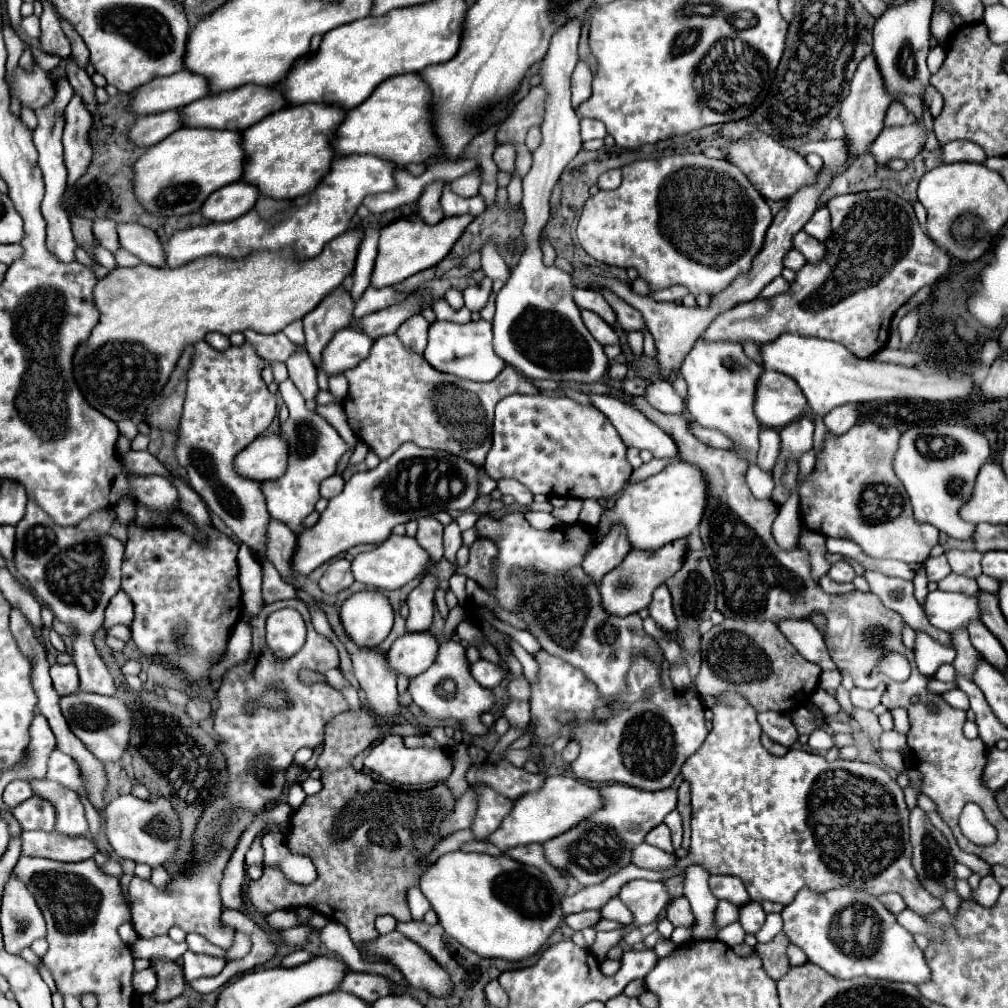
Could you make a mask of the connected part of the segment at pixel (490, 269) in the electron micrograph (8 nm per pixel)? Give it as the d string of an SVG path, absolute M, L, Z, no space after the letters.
M491 244L481 250L481 268L483 268L483 272L485 272L491 280L501 280L501 282L505 282L505 280L509 278L509 268L507 268L507 264L505 264L503 258L499 256L497 248L491 246Z

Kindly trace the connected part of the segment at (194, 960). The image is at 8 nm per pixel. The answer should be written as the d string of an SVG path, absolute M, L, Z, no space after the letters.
M185 952L183 954L183 968L185 968L185 978L187 982L203 976L215 976L223 970L225 960L207 956L207 954L195 954L195 952Z

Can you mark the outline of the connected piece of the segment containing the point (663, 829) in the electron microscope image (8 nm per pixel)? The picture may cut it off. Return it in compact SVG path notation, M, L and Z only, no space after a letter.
M665 824L655 826L655 828L647 834L647 842L649 842L651 846L661 848L663 852L673 852L673 854L675 854L675 850L673 850L673 846L671 846L671 834L669 834L669 828L667 828Z

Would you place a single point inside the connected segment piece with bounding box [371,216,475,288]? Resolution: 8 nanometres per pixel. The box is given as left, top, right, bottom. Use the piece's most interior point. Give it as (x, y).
(405, 247)

